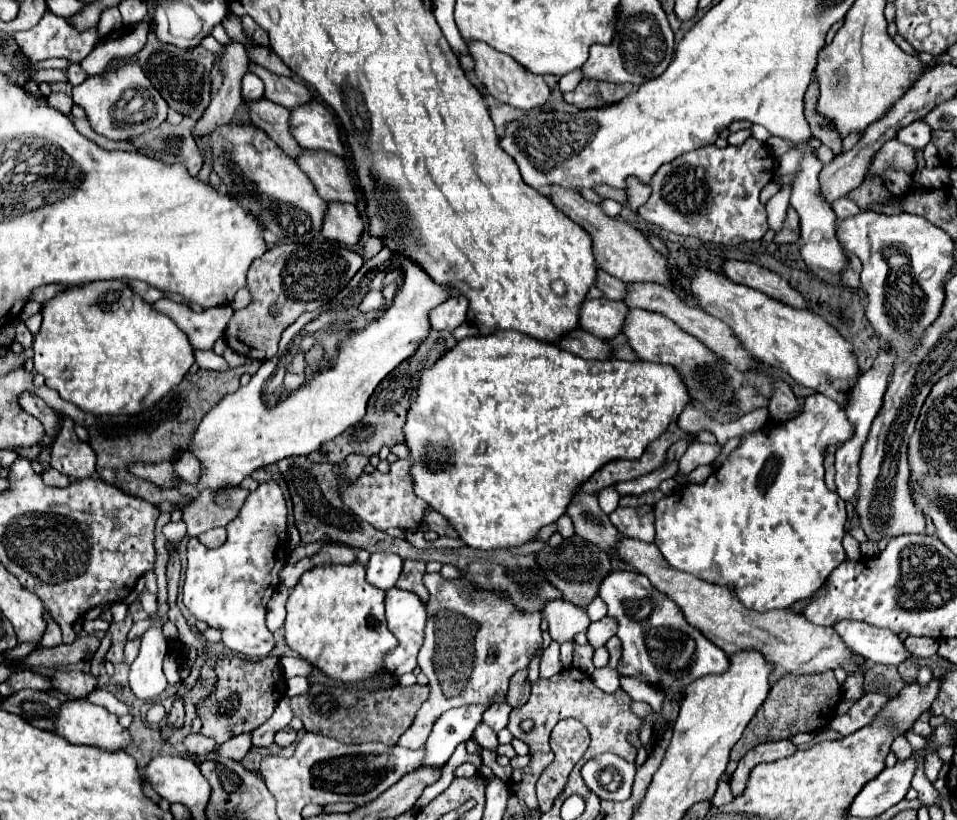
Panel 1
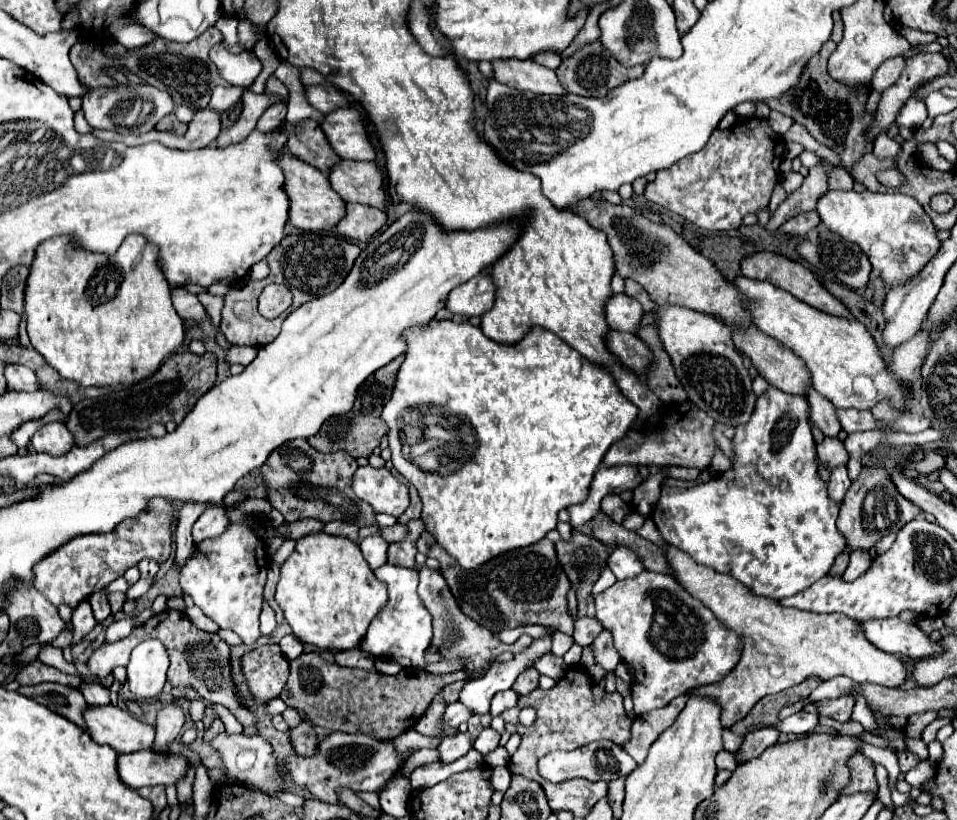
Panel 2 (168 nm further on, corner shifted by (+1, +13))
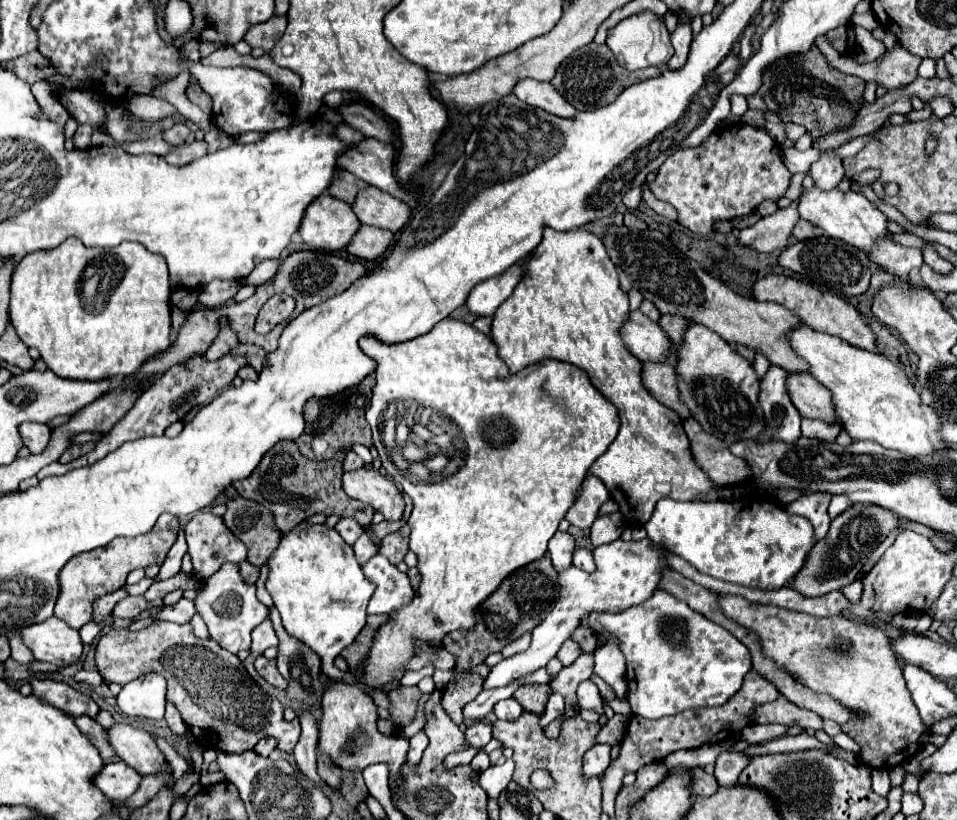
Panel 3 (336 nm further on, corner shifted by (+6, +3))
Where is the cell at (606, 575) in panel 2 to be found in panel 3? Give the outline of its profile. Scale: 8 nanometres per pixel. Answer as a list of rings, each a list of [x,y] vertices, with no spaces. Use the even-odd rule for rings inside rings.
[[[578,548],[574,552],[574,566],[578,566],[580,570],[586,570],[586,572],[594,572],[596,564],[592,560],[592,552],[586,548]]]

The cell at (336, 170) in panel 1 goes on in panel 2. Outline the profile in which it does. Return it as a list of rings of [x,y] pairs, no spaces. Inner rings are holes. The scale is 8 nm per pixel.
[[[341,160],[329,174],[329,182],[345,202],[359,202],[385,210],[389,200],[383,172],[375,162]]]

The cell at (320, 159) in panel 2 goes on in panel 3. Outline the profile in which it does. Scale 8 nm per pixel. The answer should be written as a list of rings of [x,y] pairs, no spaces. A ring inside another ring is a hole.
[[[338,170],[336,178],[334,178],[332,184],[328,186],[328,192],[330,192],[334,198],[340,198],[340,200],[344,200],[344,202],[350,204],[350,202],[354,200],[356,192],[358,192],[360,188],[364,188],[364,186],[366,186],[364,180],[356,178],[354,174],[350,174],[350,172],[346,172],[346,170]]]

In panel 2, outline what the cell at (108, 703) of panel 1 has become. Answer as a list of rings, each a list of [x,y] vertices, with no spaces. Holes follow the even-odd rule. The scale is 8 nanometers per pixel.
[[[45,645],[41,649],[38,657],[44,664],[55,667],[66,674],[79,676],[75,665],[64,659],[61,648],[55,648],[52,645]]]

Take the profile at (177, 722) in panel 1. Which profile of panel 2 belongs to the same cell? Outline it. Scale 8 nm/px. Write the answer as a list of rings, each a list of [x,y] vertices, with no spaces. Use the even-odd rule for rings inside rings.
[[[175,702],[165,704],[165,706],[157,712],[157,726],[155,726],[155,728],[157,728],[157,736],[155,736],[153,750],[157,750],[159,754],[169,752],[171,742],[181,734],[183,722],[185,722],[183,710],[181,710]]]

